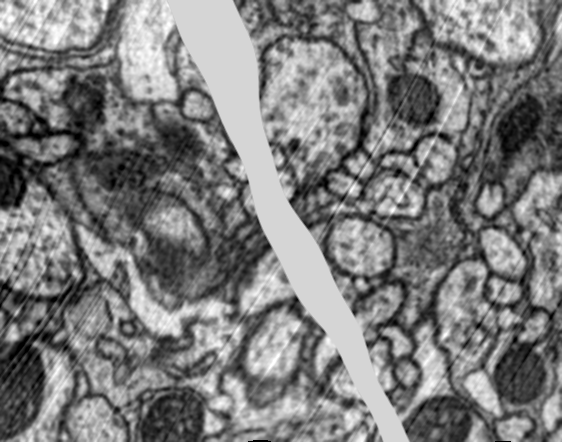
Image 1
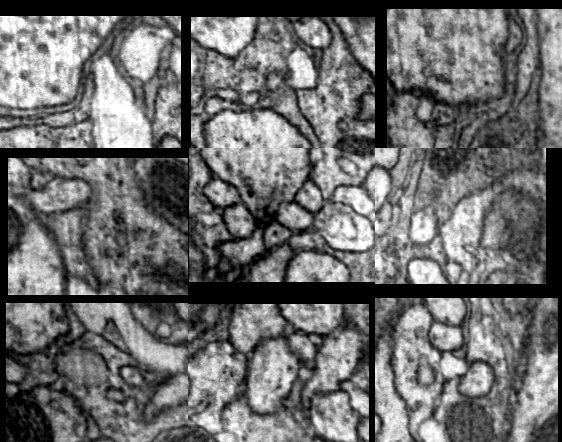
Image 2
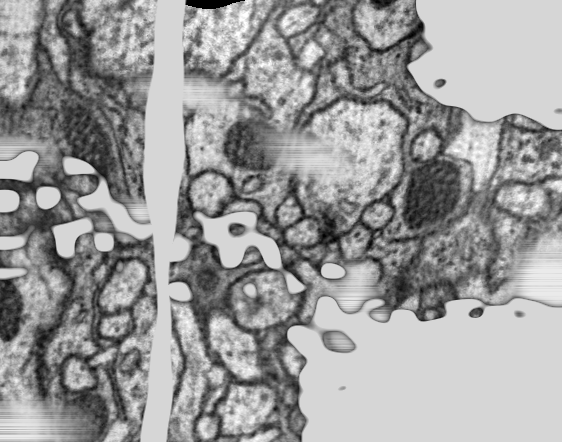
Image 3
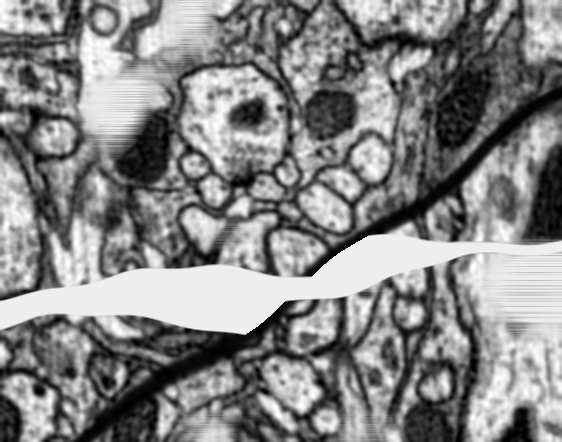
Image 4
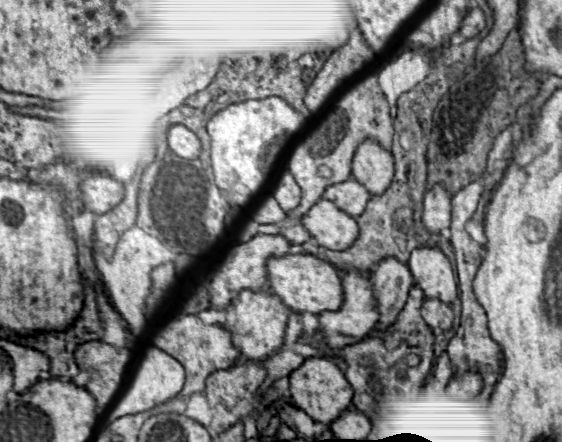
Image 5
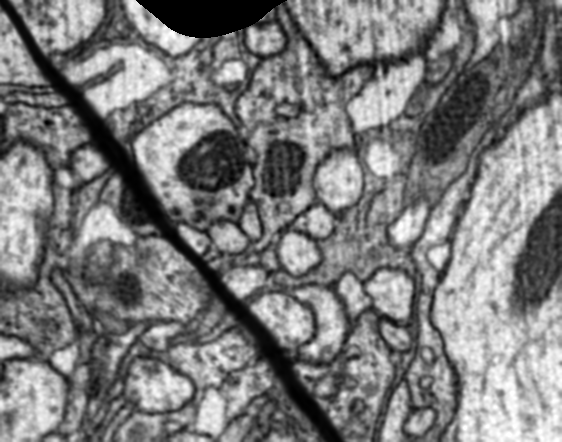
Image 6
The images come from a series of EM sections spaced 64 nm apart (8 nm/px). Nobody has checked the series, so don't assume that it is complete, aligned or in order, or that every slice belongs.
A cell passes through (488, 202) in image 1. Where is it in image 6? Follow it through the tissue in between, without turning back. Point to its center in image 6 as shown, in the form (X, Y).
(404, 232)

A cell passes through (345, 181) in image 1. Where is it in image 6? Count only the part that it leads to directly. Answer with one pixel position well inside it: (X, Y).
(228, 238)

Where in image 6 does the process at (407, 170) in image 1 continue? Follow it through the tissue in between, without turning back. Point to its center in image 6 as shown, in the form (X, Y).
(317, 222)

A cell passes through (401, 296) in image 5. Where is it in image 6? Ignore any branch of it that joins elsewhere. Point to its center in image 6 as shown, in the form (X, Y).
(350, 290)

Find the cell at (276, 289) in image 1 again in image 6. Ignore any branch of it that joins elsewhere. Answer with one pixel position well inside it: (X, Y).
(238, 284)

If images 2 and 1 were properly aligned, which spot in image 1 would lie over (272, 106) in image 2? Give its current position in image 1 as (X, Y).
(330, 35)

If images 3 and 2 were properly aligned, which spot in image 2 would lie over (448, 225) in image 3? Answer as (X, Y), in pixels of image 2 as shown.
(145, 223)

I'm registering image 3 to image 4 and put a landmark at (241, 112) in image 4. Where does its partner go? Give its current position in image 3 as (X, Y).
(348, 149)

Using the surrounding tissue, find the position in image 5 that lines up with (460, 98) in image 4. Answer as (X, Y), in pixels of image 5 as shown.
(457, 115)

